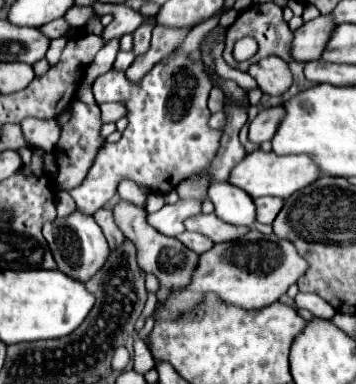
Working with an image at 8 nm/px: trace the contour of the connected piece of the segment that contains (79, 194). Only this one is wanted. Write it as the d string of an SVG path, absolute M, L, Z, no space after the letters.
M177 52L169 54L167 64L163 64L163 62L155 64L151 68L151 72L141 80L141 84L129 82L123 72L115 72L115 70L109 70L107 74L99 76L93 82L95 102L97 104L103 104L103 102L125 104L129 126L123 130L123 136L121 136L119 142L107 144L97 154L97 160L91 166L85 180L81 182L81 186L75 186L75 190L69 190L77 208L83 214L93 216L95 210L107 206L107 202L117 194L117 186L119 186L121 180L133 180L139 188L147 188L155 194L167 194L173 188L177 188L179 182L183 182L189 176L201 172L203 168L207 168L211 164L213 156L219 150L219 134L221 134L221 130L209 128L211 112L207 108L207 96L209 96L211 88L213 86L211 86L207 74L203 72L203 66L191 62L189 54L177 54Z

